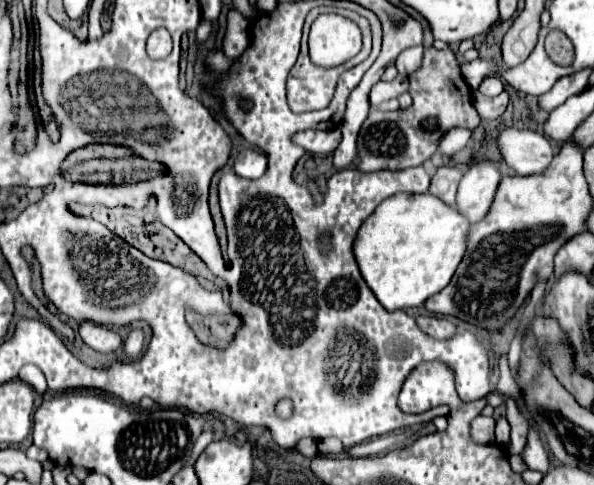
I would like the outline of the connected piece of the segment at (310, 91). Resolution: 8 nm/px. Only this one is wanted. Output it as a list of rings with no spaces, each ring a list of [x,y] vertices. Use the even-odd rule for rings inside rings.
[[[361,22],[359,28],[361,28],[361,32],[363,32],[363,50],[361,50],[353,60],[349,60],[349,62],[345,62],[345,64],[341,64],[341,66],[337,66],[337,68],[331,68],[331,70],[323,70],[323,68],[319,68],[319,66],[313,66],[308,49],[309,32],[307,32],[307,38],[303,38],[302,32],[300,53],[297,62],[295,62],[295,66],[293,66],[291,72],[289,72],[286,86],[287,103],[293,112],[308,112],[325,108],[325,104],[329,104],[329,102],[333,100],[333,94],[335,94],[335,86],[337,86],[339,76],[341,76],[345,70],[349,70],[349,68],[353,68],[355,64],[359,64],[361,60],[365,60],[365,54],[367,54],[367,28],[369,28],[369,24],[367,24],[367,22]]]

